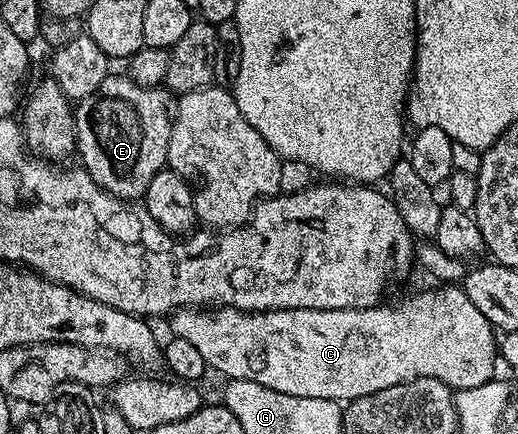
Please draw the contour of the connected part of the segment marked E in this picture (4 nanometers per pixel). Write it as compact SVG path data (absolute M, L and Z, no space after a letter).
M110 73L95 94L76 104L80 166L115 198L140 200L151 185L151 177L166 166L173 128L169 98L170 92L161 87L140 87L128 74Z

